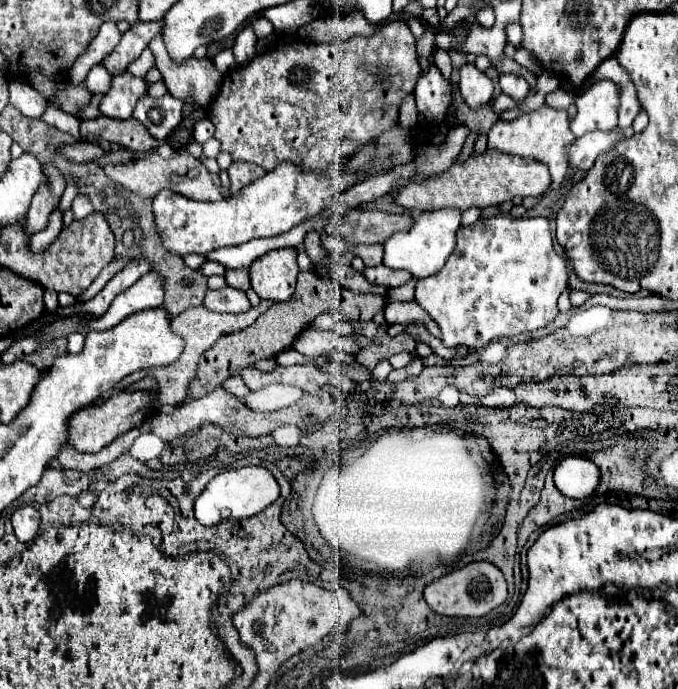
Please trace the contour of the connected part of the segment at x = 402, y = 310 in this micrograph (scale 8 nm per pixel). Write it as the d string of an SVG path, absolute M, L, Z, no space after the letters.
M411 301L411 303L389 303L387 309L385 309L385 321L389 325L393 323L409 323L409 321L419 321L423 319L423 309Z

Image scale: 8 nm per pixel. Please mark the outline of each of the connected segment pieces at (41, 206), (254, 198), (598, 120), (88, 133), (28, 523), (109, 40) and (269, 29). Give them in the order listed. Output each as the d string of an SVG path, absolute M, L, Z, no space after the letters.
M45 165L43 173L47 175L51 185L41 187L37 191L37 195L33 197L33 203L31 203L31 209L29 209L29 215L27 215L27 223L25 223L27 235L35 235L35 233L39 233L47 227L51 213L59 205L59 195L63 195L63 191L65 191L65 181L53 165Z
M345 159L335 163L327 173L317 175L303 173L293 163L281 163L265 177L243 187L241 193L225 197L221 201L193 201L165 189L153 197L157 235L163 247L177 257L185 257L189 253L207 255L223 247L243 245L251 239L277 237L293 229L307 217L315 217L317 213L321 213L333 197L341 195L359 181L355 175L343 173L343 163Z
M599 79L589 89L577 95L577 115L571 121L571 131L581 137L593 129L609 131L617 127L619 89L611 79Z
M109 117L81 121L81 141L109 141L133 151L149 151L159 145L159 141L151 137L149 131L133 117L125 121Z
M21 507L13 513L11 517L13 529L15 529L15 537L23 543L33 541L39 535L39 527L41 527L41 515L35 507Z
M103 23L99 27L97 37L93 39L93 43L89 43L89 47L73 61L73 67L69 67L69 81L73 85L79 85L85 75L89 73L89 69L97 63L101 63L101 59L113 51L113 47L117 45L121 33L117 29L115 23Z
M257 17L257 19L251 23L251 27L253 27L253 31L255 31L255 35L257 35L259 39L269 37L269 35L273 33L273 23L269 23L269 19L265 19L265 17Z

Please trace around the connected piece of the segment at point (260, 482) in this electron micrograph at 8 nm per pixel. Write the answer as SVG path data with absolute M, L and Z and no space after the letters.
M241 467L233 471L219 473L211 479L211 483L205 487L205 491L195 499L195 517L203 525L217 525L223 519L245 519L253 517L261 511L265 511L269 505L273 505L281 495L281 489L265 467Z

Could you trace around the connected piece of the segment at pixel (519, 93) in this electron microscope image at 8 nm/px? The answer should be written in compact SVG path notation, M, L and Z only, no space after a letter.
M513 73L501 75L499 83L501 83L503 93L509 95L511 99L515 99L515 101L521 101L521 99L527 95L527 91L529 91L529 83L527 83L523 77L513 75Z

